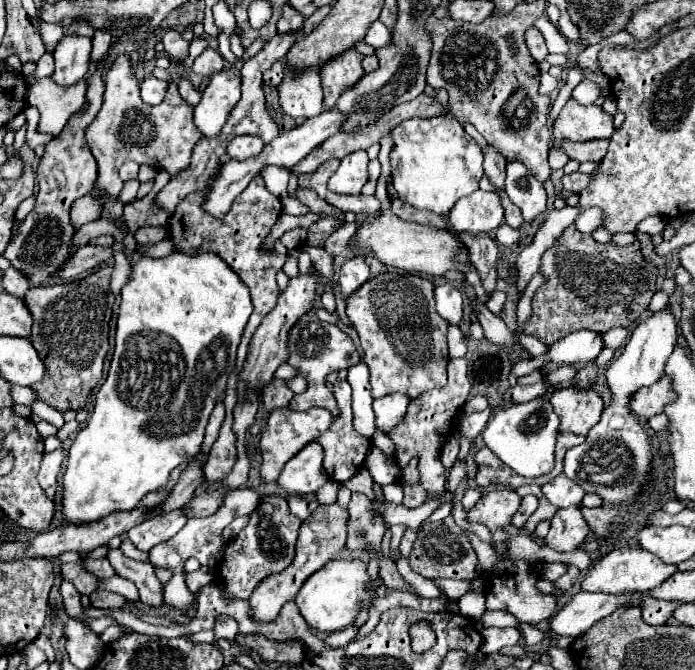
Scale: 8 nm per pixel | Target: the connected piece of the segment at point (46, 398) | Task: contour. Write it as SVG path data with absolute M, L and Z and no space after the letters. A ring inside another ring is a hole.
M108 263L80 281L32 287L24 295L24 303L32 313L30 341L48 369L44 383L40 381L40 385L32 389L40 401L58 411L82 409L90 391L102 381L102 363L108 351L108 321L114 305L114 295L110 291L112 271L114 267Z

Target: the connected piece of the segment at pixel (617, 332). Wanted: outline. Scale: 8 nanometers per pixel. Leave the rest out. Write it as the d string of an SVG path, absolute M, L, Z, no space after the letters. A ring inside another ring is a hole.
M617 327L602 335L604 347L618 349L627 339L629 328Z

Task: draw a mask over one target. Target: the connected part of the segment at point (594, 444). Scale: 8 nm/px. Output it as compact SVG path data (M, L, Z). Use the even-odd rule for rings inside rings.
M672 311L664 313L652 313L650 317L642 319L636 329L632 331L622 355L618 359L614 359L608 369L606 369L606 381L610 387L610 405L602 411L602 419L590 429L590 433L586 435L586 441L578 447L568 449L568 453L564 455L564 475L568 479L572 479L576 485L580 485L586 493L594 493L598 497L602 497L606 503L636 503L638 497L642 493L648 491L648 483L652 481L652 461L654 461L654 453L652 453L652 445L650 445L650 437L646 433L646 429L640 425L640 419L632 413L630 409L630 399L636 393L636 389L648 387L652 383L656 383L660 377L664 377L664 365L668 361L668 357L672 355L672 349L676 347L676 339L678 333L676 331L676 321Z

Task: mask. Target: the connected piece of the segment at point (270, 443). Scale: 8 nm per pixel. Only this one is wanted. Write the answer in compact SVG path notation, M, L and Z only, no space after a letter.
M282 407L282 409L274 409L268 417L268 427L262 433L262 441L260 441L260 449L262 449L262 481L276 481L284 461L288 461L290 457L294 457L304 445L308 445L310 441L314 441L316 437L320 437L332 423L332 413L328 413L326 409L308 409L308 411L292 411L290 407Z

